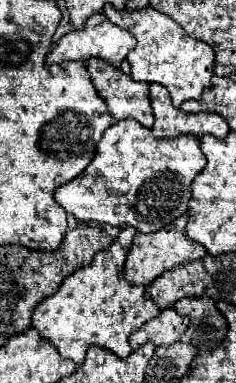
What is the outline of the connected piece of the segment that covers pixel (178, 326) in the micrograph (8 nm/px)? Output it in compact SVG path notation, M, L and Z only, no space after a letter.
M173 308L161 310L159 316L155 316L147 326L141 326L135 334L131 334L129 344L133 350L143 346L145 342L153 342L155 346L163 344L175 344L181 340L183 332L189 326L189 318L183 318Z

